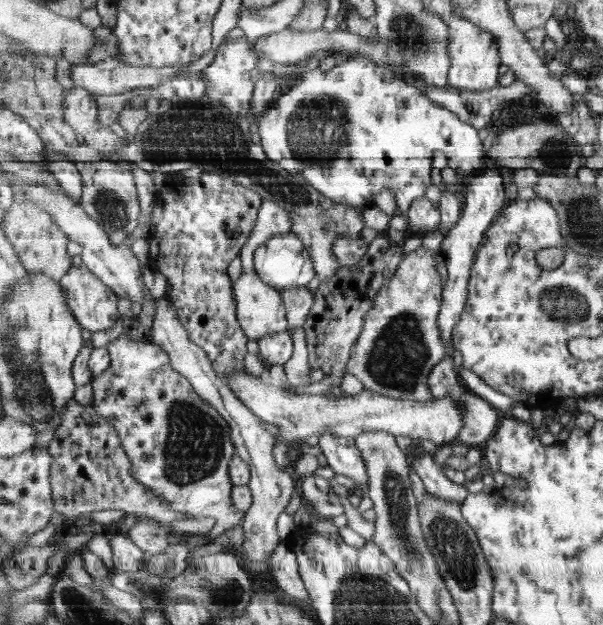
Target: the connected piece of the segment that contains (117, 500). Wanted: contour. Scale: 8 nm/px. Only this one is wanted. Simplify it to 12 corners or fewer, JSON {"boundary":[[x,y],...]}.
{"boundary":[[75,398],[50,444],[65,524],[110,509],[188,520],[132,475],[118,429]]}

